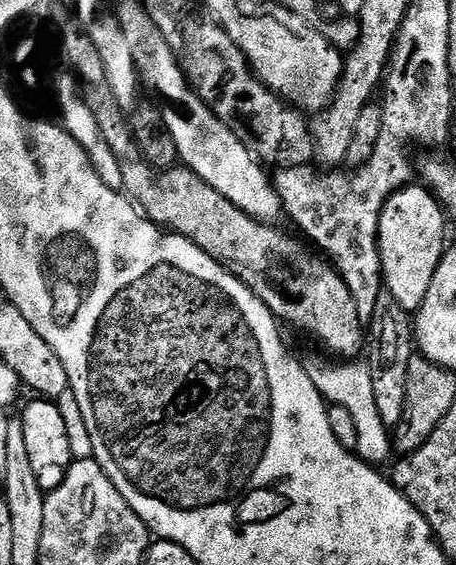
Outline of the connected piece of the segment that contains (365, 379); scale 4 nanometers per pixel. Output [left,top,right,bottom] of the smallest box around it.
[306,363,393,465]

